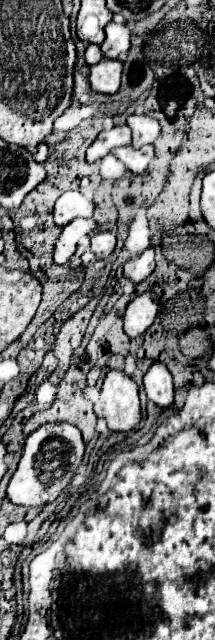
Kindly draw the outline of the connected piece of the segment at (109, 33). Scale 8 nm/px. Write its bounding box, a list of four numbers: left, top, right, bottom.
[100,22,130,58]

